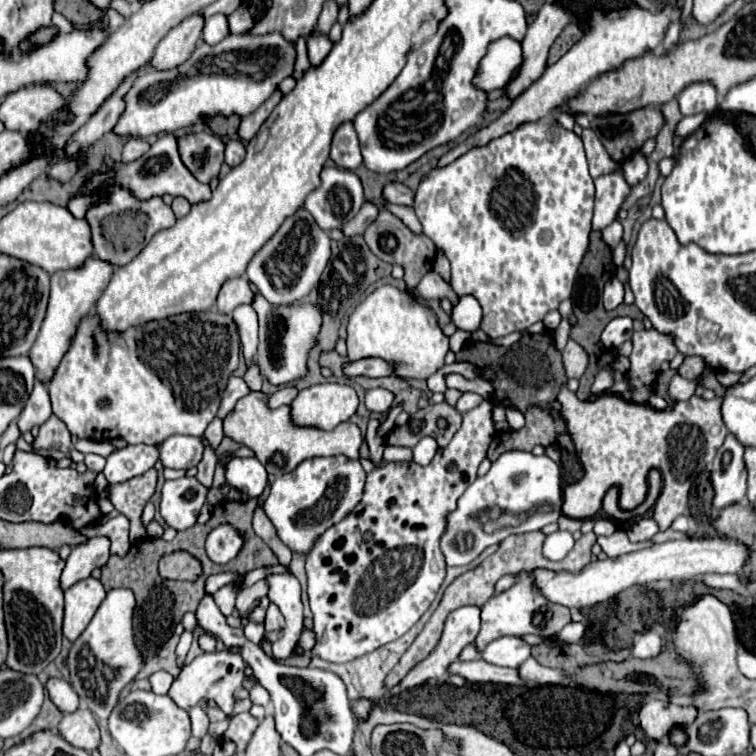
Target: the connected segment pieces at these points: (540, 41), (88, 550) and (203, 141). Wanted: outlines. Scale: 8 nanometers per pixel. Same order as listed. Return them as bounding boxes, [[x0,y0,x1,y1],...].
[[503,2,571,100],[59,538,109,590],[177,132,225,184]]

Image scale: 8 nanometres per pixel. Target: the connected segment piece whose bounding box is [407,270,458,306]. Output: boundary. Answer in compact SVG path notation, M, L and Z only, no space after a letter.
M427 272L421 282L413 288L413 290L407 290L411 296L419 296L421 300L433 300L433 298L447 298L454 306L457 303L458 296L454 290L437 274L437 272Z

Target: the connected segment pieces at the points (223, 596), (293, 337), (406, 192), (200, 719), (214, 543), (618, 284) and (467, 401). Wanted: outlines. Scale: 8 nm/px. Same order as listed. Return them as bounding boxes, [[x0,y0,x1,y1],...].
[[213,584,237,616],[251,290,321,386],[383,182,415,206],[189,706,209,738],[207,524,243,564],[603,278,625,310],[455,392,483,414]]

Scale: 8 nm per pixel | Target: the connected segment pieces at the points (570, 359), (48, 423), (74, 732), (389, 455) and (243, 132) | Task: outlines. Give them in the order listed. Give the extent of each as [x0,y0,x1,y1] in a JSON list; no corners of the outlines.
[[563,340,587,378],[31,416,73,454],[57,706,99,752],[385,446,411,462],[239,88,283,142]]

